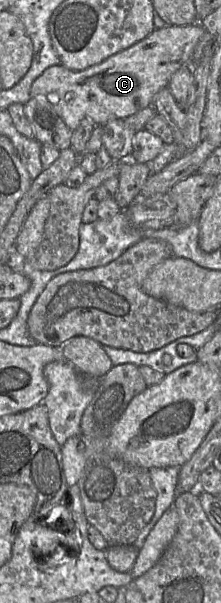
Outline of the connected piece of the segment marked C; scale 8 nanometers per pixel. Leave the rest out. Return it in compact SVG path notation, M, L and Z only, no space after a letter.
M197 21L186 26L167 25L155 29L129 48L85 70L73 71L61 64L51 66L33 82L31 97L44 97L72 131L83 119L90 119L96 125L102 125L112 119L125 119L152 105L154 96L162 88L168 87L171 76L183 65L191 62L194 48L204 35L204 31L205 28Z

